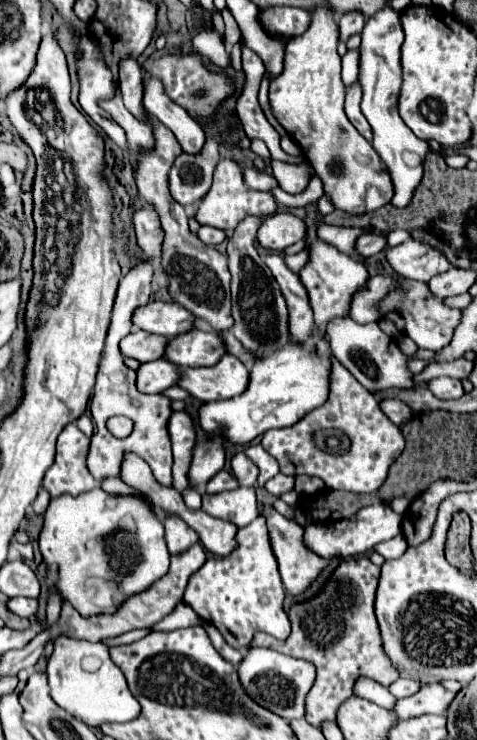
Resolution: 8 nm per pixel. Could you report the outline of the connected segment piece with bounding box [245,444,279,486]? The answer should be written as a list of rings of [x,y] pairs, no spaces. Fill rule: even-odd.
[[[255,444],[255,446],[249,446],[245,450],[245,454],[249,454],[249,458],[259,466],[259,486],[263,486],[267,480],[271,480],[275,474],[279,474],[279,466],[277,466],[277,460],[267,452],[263,450],[261,444]]]

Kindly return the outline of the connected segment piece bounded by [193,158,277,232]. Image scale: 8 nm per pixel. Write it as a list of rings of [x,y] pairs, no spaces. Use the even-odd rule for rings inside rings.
[[[225,158],[217,164],[215,174],[213,174],[213,186],[205,194],[205,198],[201,198],[201,202],[197,204],[193,218],[197,218],[197,222],[201,226],[213,226],[213,228],[231,232],[245,216],[253,214],[257,218],[265,218],[265,216],[271,216],[275,212],[275,208],[277,208],[277,204],[275,204],[271,192],[257,192],[257,190],[251,190],[249,186],[245,186],[243,178],[241,178],[241,168],[233,160]]]

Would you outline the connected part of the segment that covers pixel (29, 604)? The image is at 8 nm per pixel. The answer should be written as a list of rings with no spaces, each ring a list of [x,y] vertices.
[[[9,598],[7,610],[21,618],[33,618],[37,612],[37,600],[35,598]]]

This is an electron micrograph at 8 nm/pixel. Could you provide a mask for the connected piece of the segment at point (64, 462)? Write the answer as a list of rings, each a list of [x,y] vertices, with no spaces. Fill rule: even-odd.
[[[69,424],[65,426],[65,430],[61,430],[57,438],[55,462],[43,478],[43,488],[51,496],[77,496],[97,486],[95,478],[89,474],[89,468],[85,464],[87,448],[89,438],[75,424]]]

